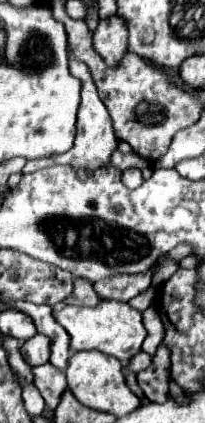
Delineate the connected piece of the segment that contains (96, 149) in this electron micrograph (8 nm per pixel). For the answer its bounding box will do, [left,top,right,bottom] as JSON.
[22,55,118,173]

